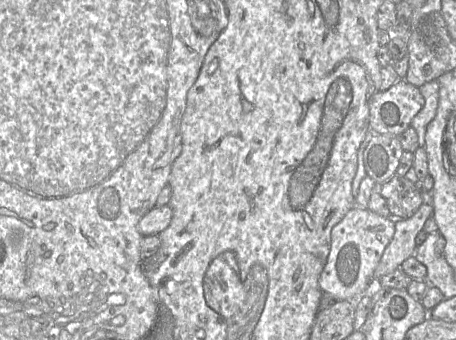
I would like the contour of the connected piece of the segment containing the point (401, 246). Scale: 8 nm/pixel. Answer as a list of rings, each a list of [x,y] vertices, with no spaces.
[[[431,192],[422,193],[422,205],[417,212],[407,219],[395,220],[394,236],[386,247],[373,274],[373,281],[400,269],[402,263],[414,257],[417,249],[416,236],[424,229],[428,218],[433,216],[434,201]]]

